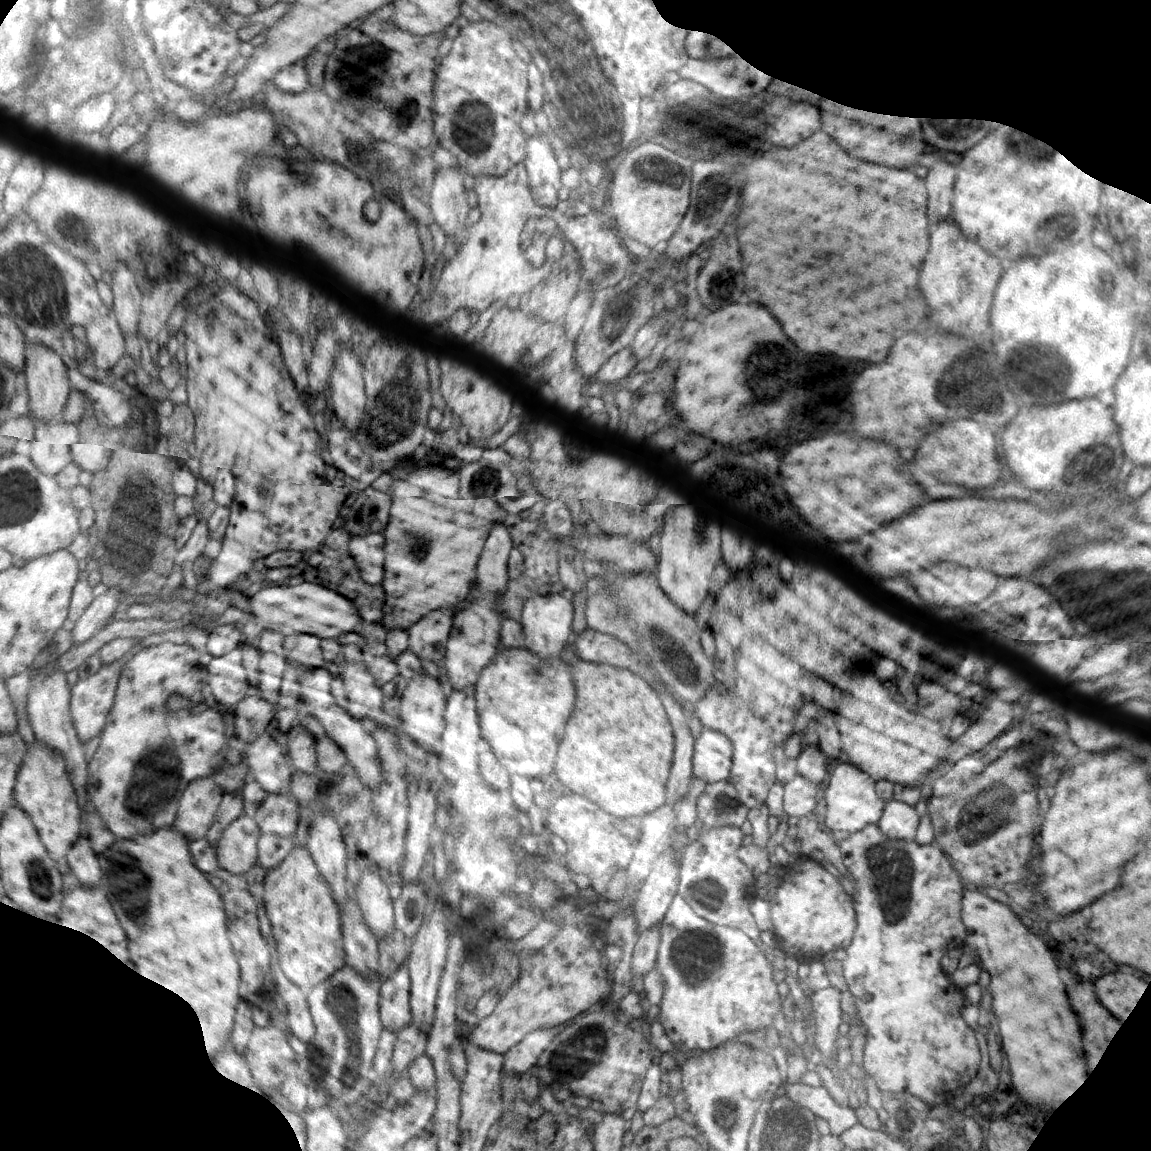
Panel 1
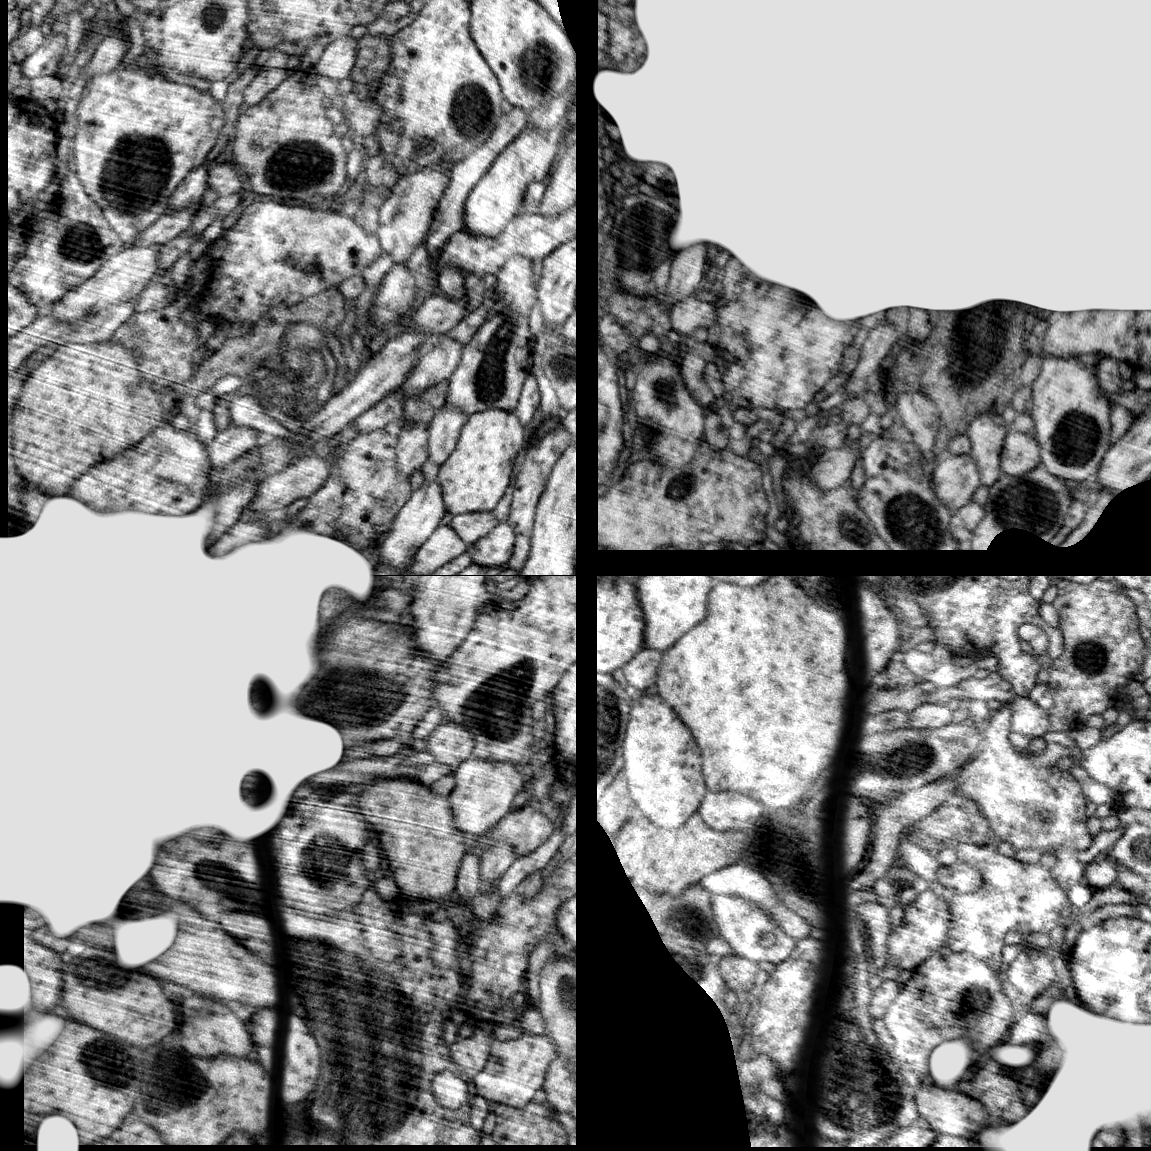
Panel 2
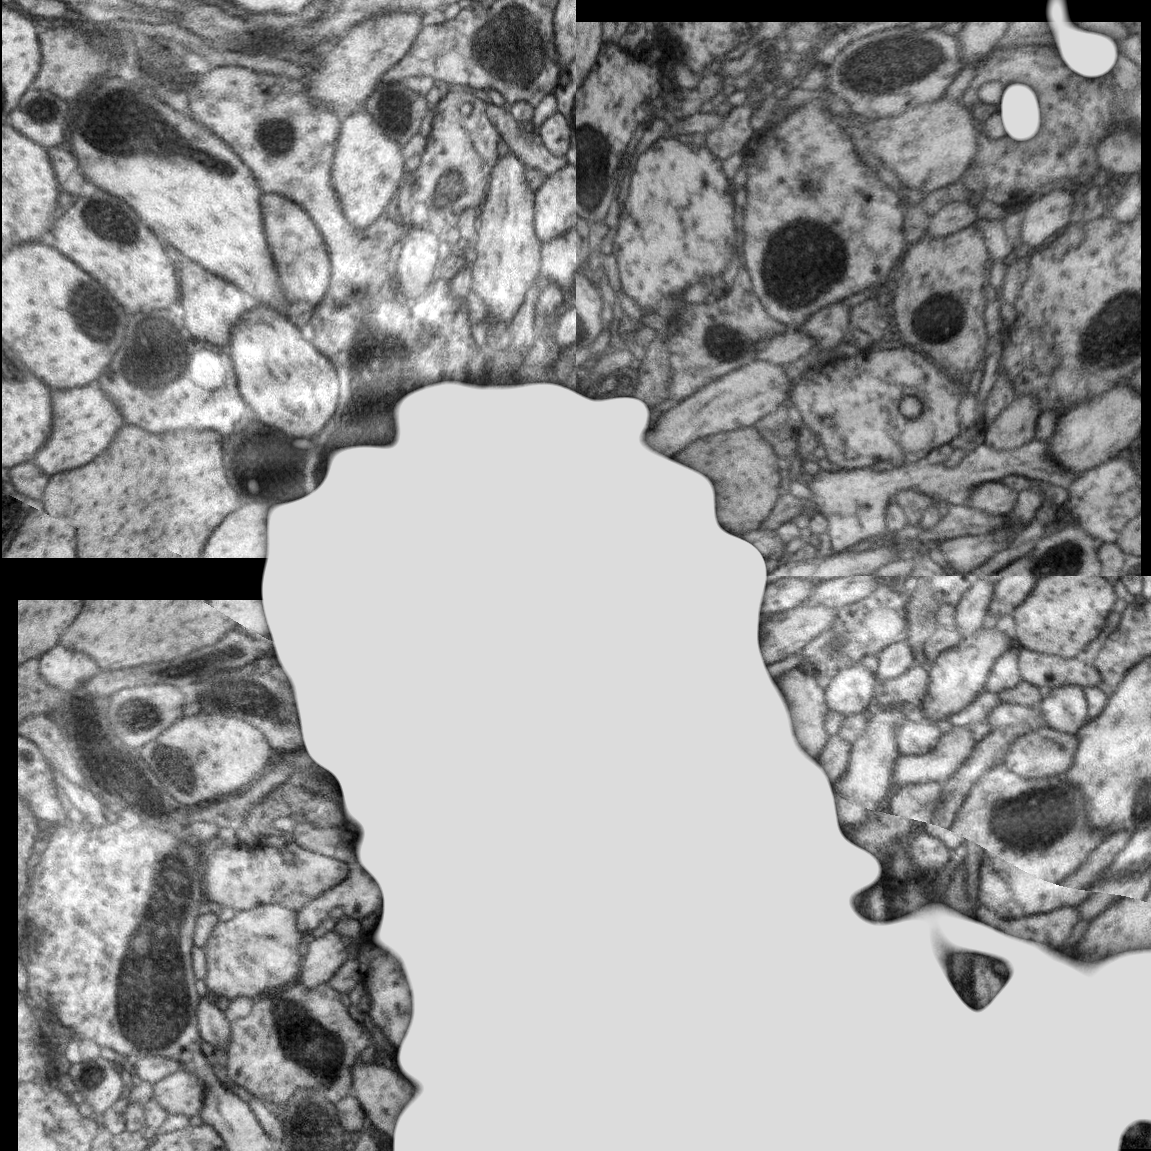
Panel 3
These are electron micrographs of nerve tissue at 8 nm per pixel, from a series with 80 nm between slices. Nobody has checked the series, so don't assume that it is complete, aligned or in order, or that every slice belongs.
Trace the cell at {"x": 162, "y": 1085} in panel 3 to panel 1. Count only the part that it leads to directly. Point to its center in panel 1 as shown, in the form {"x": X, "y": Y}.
{"x": 313, "y": 16}

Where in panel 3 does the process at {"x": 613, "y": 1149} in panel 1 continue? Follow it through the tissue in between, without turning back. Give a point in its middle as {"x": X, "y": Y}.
{"x": 1044, "y": 219}

